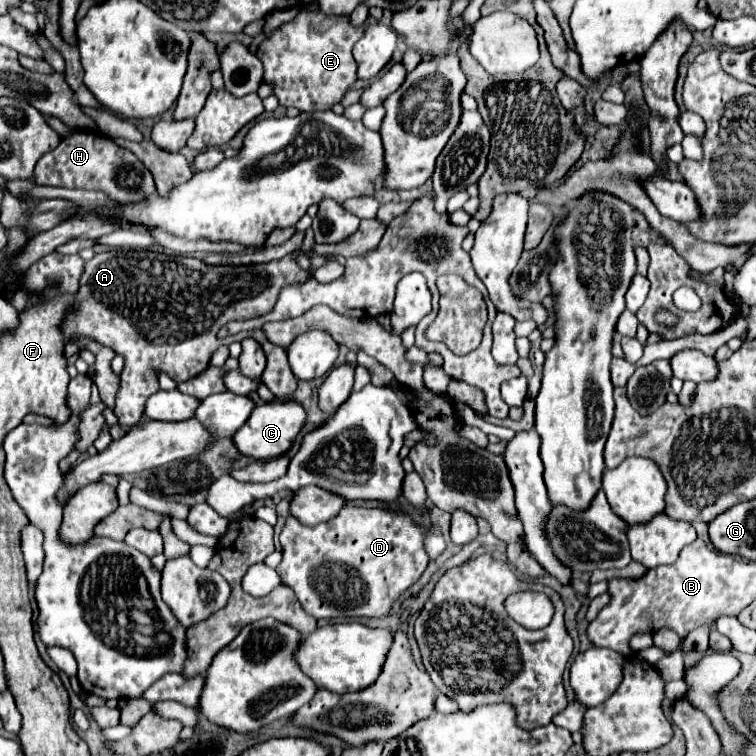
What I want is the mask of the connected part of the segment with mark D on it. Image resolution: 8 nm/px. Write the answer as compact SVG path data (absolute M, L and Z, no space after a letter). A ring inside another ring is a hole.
M344 507L334 519L318 523L316 527L304 527L296 519L288 517L280 533L284 559L276 567L284 585L292 587L300 605L306 613L316 619L334 617L384 617L392 603L408 589L428 565L428 555L424 551L424 539L428 535L440 535L440 529L424 527L404 513L394 513L386 509L366 509L366 507Z

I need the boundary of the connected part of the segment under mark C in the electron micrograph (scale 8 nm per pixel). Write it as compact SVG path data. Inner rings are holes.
M272 401L272 403L264 403L260 407L256 407L252 411L252 415L248 417L248 421L234 433L232 441L236 445L236 449L252 459L274 459L282 453L286 453L294 441L294 437L298 435L298 431L302 429L306 419L306 413L302 409L300 403L296 401Z

